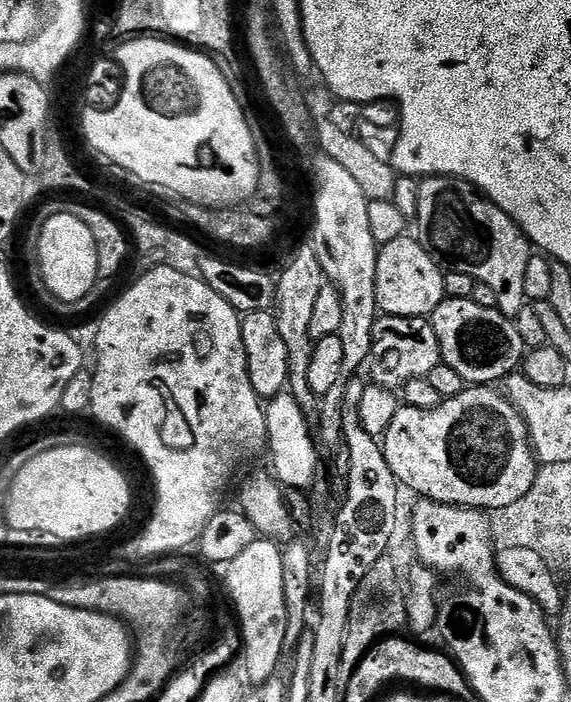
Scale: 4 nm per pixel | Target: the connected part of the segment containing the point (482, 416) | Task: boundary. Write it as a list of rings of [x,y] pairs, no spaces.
[[[492,386],[465,387],[462,394],[444,398],[434,409],[400,407],[394,422],[384,431],[382,447],[390,470],[407,491],[409,488],[417,492],[417,497],[459,508],[495,510],[514,506],[518,498],[526,498],[538,471],[536,453],[528,441],[523,418],[503,391]]]

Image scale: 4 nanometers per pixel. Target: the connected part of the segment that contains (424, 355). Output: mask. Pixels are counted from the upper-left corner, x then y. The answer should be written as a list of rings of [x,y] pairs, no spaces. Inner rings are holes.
[[[381,315],[373,326],[373,346],[370,359],[371,379],[383,388],[403,389],[404,384],[414,379],[425,379],[442,363],[438,334],[434,334],[431,319],[423,316]]]

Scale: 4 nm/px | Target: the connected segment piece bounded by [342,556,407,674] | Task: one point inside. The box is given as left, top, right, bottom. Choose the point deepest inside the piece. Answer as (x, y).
(378, 609)

